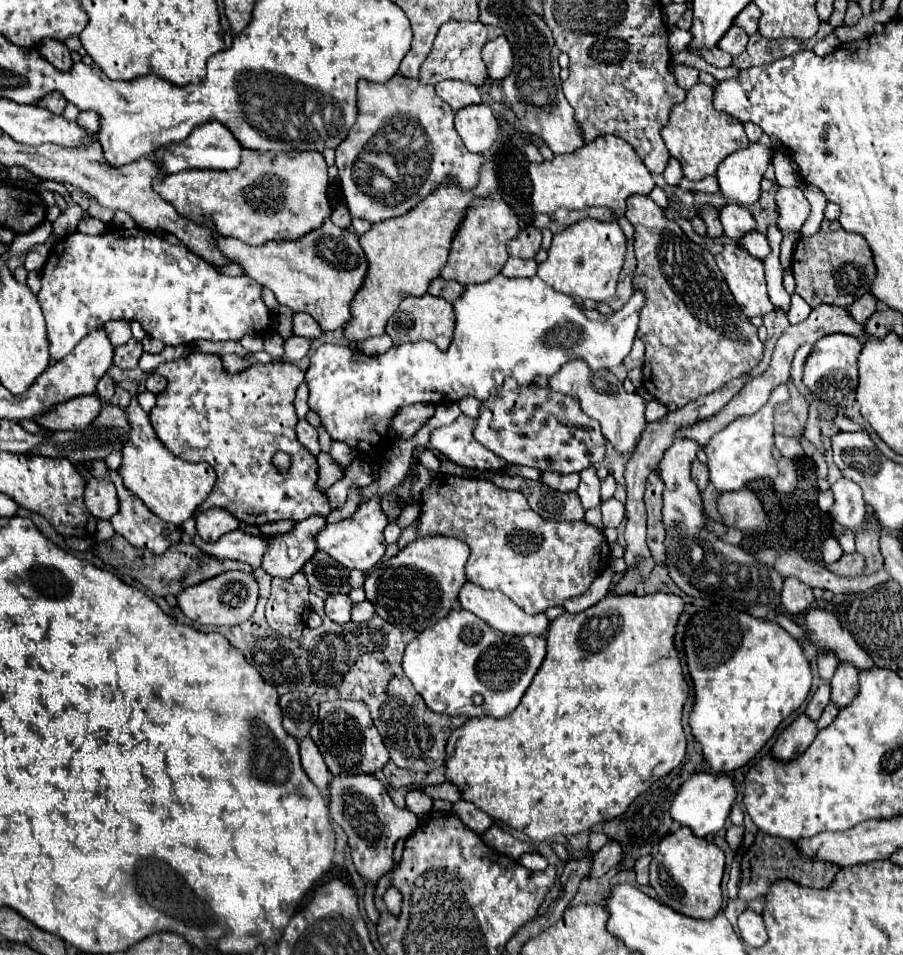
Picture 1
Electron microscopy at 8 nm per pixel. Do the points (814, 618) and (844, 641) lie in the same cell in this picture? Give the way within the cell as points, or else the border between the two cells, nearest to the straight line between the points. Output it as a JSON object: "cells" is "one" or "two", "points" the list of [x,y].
{"cells":"one","points":[[829,631]]}

